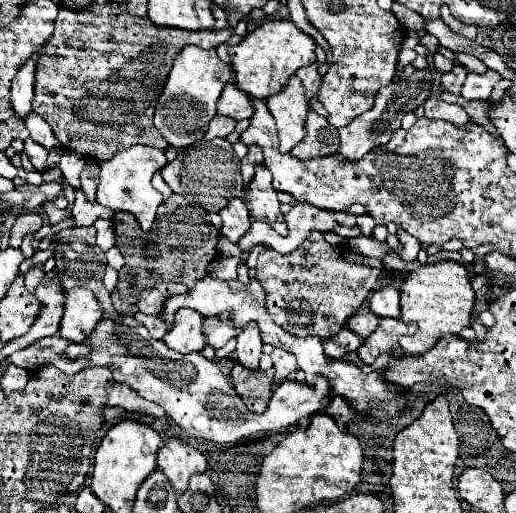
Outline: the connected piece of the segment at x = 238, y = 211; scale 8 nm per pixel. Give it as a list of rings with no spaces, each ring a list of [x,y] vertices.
[[[234,198],[228,202],[226,208],[222,208],[220,212],[222,218],[222,236],[226,236],[230,242],[238,242],[246,230],[250,228],[250,214],[246,204],[242,202],[242,198]]]

